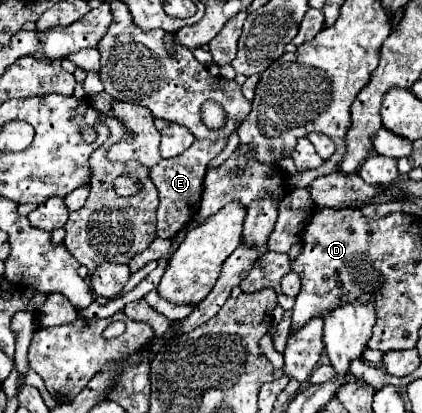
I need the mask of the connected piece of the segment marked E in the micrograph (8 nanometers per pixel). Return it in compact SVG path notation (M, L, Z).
M227 138L219 140L195 140L187 152L181 156L175 156L171 160L161 160L157 166L151 168L149 176L159 190L159 208L157 208L157 236L171 240L181 228L187 226L187 222L195 216L199 202L201 202L201 192L203 192L203 178L207 164L223 152L227 146Z

